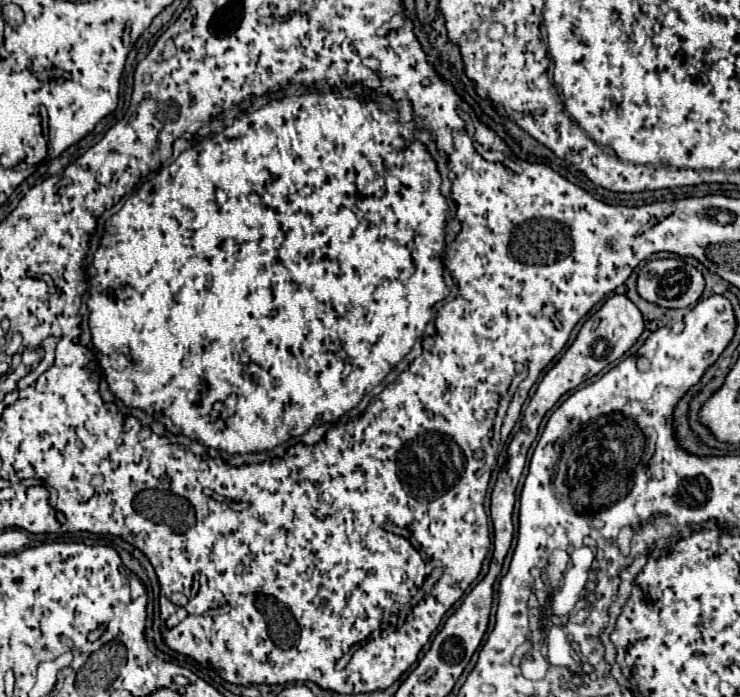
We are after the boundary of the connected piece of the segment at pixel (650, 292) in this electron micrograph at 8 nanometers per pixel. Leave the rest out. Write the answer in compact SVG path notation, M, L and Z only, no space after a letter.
M656 259L648 261L640 273L638 273L638 293L650 303L656 303L660 307L692 307L698 303L702 291L704 291L704 275L684 259Z

